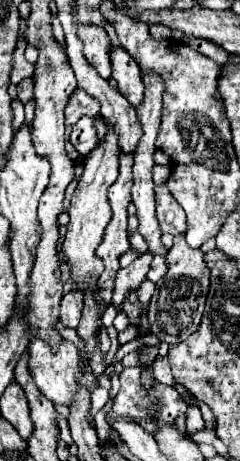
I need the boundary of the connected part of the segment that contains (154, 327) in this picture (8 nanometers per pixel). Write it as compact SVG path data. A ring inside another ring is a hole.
M182 234L174 236L174 246L166 254L166 264L168 264L168 274L164 276L164 280L156 284L158 288L150 298L148 322L150 322L150 332L156 334L162 342L180 344L198 328L202 320L210 270L204 264L202 250L190 248Z

